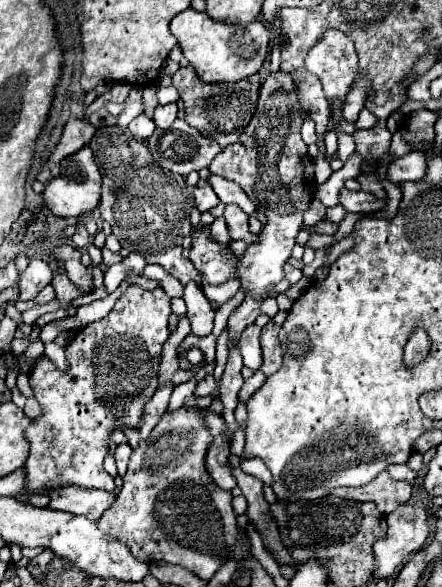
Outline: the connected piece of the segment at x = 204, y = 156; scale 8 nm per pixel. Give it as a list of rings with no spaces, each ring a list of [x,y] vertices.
[[[175,120],[167,130],[155,128],[155,132],[149,136],[147,140],[147,148],[153,154],[153,160],[175,174],[189,174],[193,170],[201,170],[207,168],[211,164],[211,160],[215,158],[215,154],[221,152],[219,144],[215,140],[205,138],[201,132],[197,132],[193,126],[189,126],[185,120]]]

